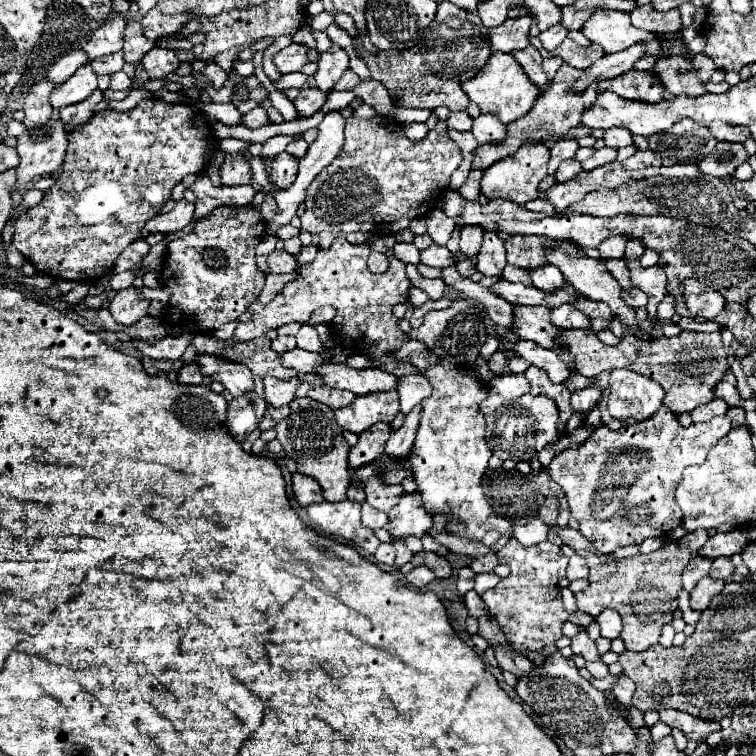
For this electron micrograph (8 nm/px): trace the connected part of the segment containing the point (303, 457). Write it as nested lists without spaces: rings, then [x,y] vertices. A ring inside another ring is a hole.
[[[309,397],[293,399],[289,407],[289,417],[275,427],[277,439],[281,441],[285,453],[297,463],[299,473],[313,477],[323,487],[323,497],[327,501],[345,501],[345,493],[351,479],[351,471],[347,467],[349,445],[343,439],[343,429],[337,425],[333,409]]]

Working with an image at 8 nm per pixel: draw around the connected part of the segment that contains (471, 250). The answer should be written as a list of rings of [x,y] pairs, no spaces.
[[[461,227],[461,241],[459,241],[459,247],[461,251],[473,259],[481,247],[481,241],[483,241],[483,229],[481,227]]]

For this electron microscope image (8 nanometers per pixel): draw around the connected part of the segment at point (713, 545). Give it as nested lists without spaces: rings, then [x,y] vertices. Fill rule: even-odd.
[[[735,529],[729,533],[717,533],[713,537],[709,537],[709,541],[705,543],[703,549],[699,549],[699,553],[703,557],[715,559],[715,557],[731,557],[735,553],[741,553],[747,545],[747,539],[743,535],[743,531]]]

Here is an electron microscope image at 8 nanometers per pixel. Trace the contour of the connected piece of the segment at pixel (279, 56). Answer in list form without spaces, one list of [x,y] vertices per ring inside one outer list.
[[[291,43],[289,47],[285,47],[285,49],[281,49],[281,51],[275,53],[273,63],[277,65],[279,73],[283,73],[283,75],[299,71],[307,63],[307,49],[303,45]]]

